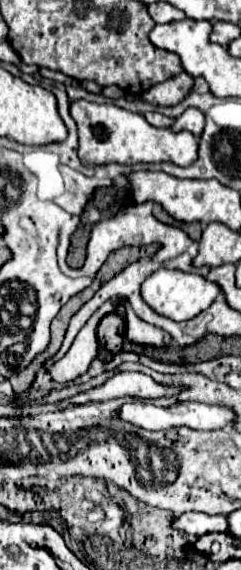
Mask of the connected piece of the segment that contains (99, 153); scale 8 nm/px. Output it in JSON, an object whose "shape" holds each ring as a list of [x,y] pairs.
{"shape":[[[78,99],[70,105],[70,115],[78,125],[80,137],[80,161],[84,167],[120,163],[120,165],[136,165],[136,163],[176,163],[180,167],[188,167],[198,159],[198,137],[190,131],[174,133],[172,129],[158,129],[150,125],[144,115],[132,113],[116,107],[114,103],[92,103]]]}

